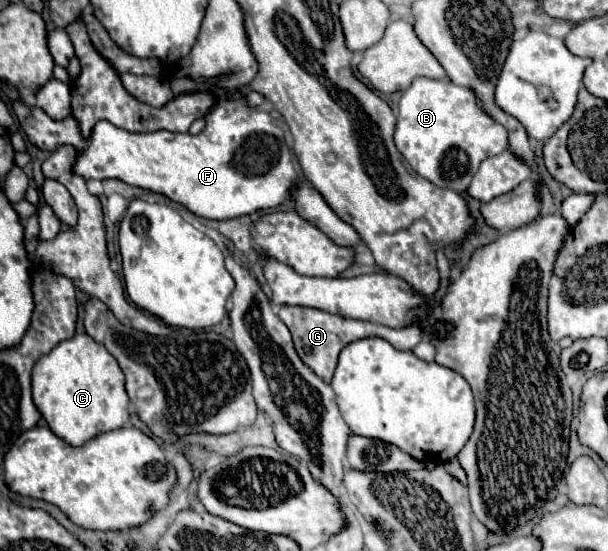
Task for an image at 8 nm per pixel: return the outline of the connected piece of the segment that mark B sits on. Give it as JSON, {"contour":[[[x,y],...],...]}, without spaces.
{"contour":[[[416,78],[408,90],[402,92],[398,108],[398,126],[394,132],[394,144],[398,152],[408,160],[408,164],[426,180],[440,188],[450,188],[454,192],[466,192],[474,174],[480,168],[480,162],[488,156],[496,156],[508,148],[508,132],[502,124],[492,120],[478,104],[470,88],[458,86],[452,80],[432,80]]]}

